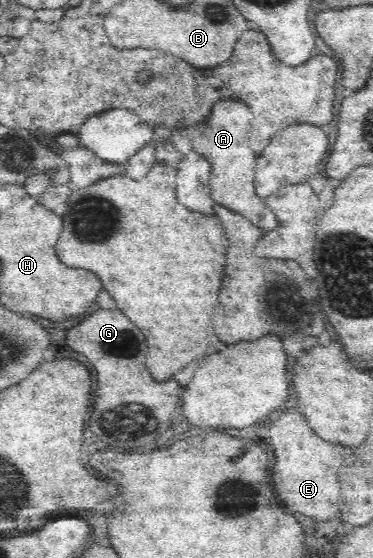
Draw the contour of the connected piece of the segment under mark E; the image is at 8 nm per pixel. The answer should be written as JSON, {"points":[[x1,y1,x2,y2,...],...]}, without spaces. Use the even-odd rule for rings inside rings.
{"points":[[283,413,269,429,273,447,275,447,275,465,273,465,273,483,279,497,285,501,289,511,327,521,339,509,339,481,337,473,343,465,343,459,353,455,353,449,327,443,317,437,303,413]]}

